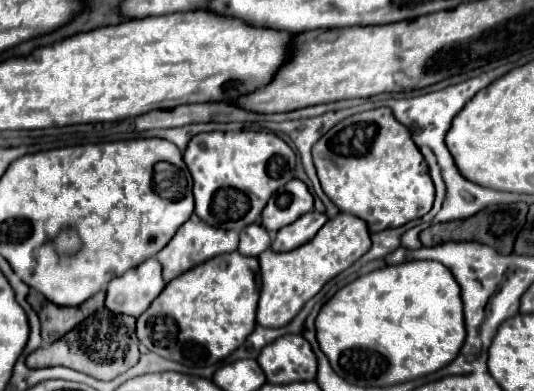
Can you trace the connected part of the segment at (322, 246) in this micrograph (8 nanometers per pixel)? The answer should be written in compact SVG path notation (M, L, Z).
M340 212L336 218L328 220L322 226L322 230L318 230L318 234L304 246L282 254L274 250L262 252L258 256L262 292L256 322L266 328L286 326L302 310L302 306L322 290L322 286L328 280L332 280L336 274L354 264L362 254L368 252L368 248L370 248L370 234L366 222L362 222L352 214Z

